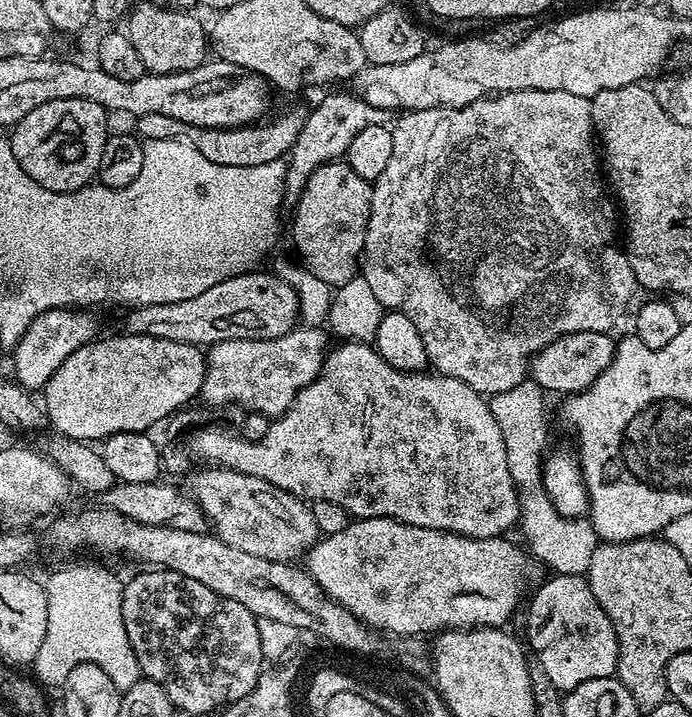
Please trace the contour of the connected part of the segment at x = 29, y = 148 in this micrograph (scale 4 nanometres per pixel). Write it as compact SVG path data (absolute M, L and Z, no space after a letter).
M62 98L34 106L26 118L14 125L10 143L14 158L46 190L71 194L87 188L97 179L102 150L110 135L109 113L98 102L82 98Z

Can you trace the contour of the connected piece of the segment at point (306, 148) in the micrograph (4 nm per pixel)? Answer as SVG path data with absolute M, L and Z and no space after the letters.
M348 92L330 93L312 113L304 116L302 130L286 157L284 191L289 197L300 197L310 174L314 174L318 166L347 157L350 142L354 134L358 134L358 130L366 130L366 126L389 123L390 113L386 109L370 106L360 96Z

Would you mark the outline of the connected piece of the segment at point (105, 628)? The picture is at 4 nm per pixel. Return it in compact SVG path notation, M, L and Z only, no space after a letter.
M96 564L60 568L46 580L44 593L48 595L46 638L42 638L42 647L34 661L34 676L41 685L63 685L64 677L75 664L102 666L102 670L110 674L110 682L121 690L129 688L141 677L122 622L122 580L110 569L99 568Z

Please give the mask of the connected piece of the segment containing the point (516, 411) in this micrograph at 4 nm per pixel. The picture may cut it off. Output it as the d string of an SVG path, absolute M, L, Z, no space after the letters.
M525 378L511 390L502 390L502 394L491 397L488 405L494 414L494 422L498 422L498 430L502 432L502 442L506 442L506 462L510 466L512 481L516 484L516 493L520 496L518 528L524 531L523 543L541 565L554 568L555 573L561 576L584 576L590 566L590 558L594 558L598 537L591 520L558 514L544 492L540 456L548 438L548 430L544 426L544 399L544 389L531 378Z

